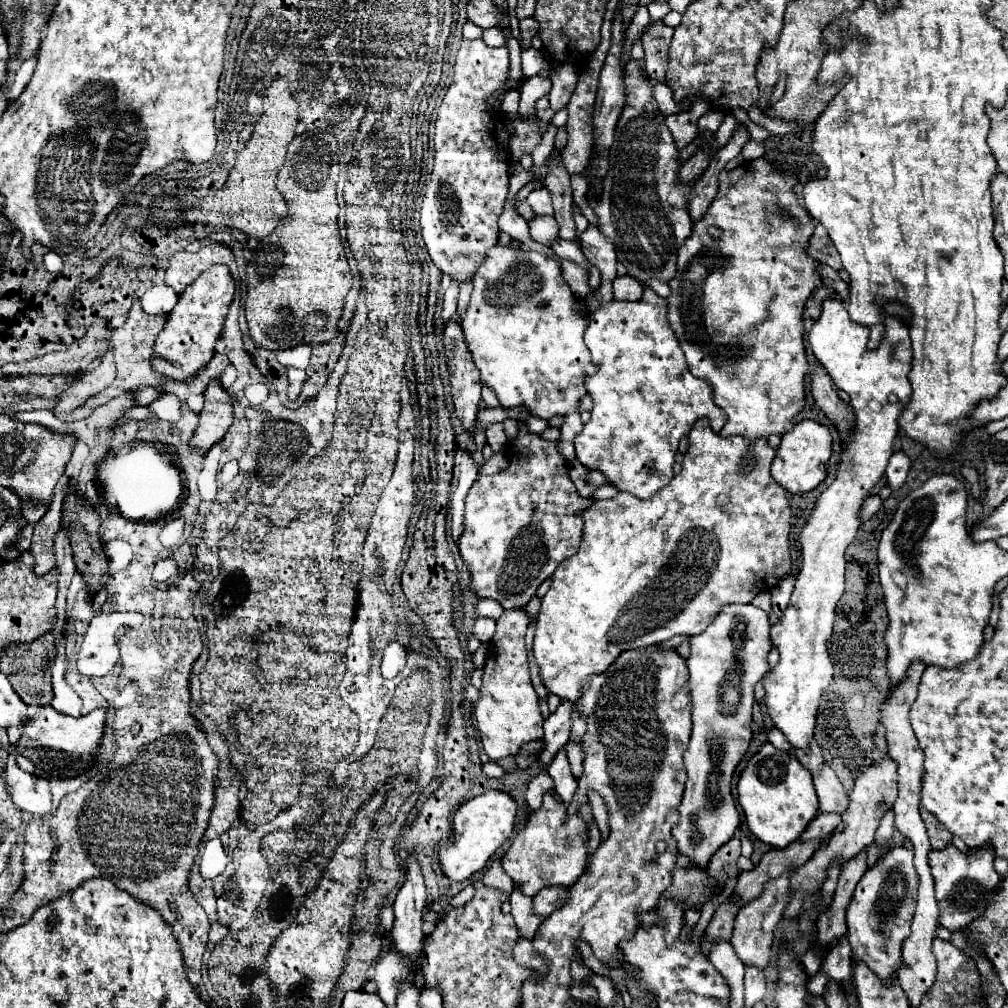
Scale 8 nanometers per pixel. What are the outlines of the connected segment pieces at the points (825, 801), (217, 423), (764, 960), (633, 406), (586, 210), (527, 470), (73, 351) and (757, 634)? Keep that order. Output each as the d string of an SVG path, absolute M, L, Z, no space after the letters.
M824 764L822 772L814 776L814 788L818 794L818 802L820 802L820 812L824 814L844 814L850 806L850 798L844 792L840 780L836 778L836 774L828 768L828 764Z
M210 382L206 392L206 402L200 412L200 424L192 436L192 446L208 452L216 442L222 440L226 430L234 420L232 396L220 382Z
M788 874L770 880L762 892L760 898L756 898L754 902L750 902L748 906L740 908L736 922L734 922L734 936L730 940L730 944L734 946L738 958L742 960L742 964L748 968L758 968L764 970L770 962L770 950L772 950L772 940L774 940L774 928L776 924L782 920L782 908L786 906L790 894L786 894L786 882L788 882Z
M644 288L642 298L636 302L612 300L598 308L590 316L584 342L592 354L592 362L598 366L598 372L584 378L586 390L594 400L594 408L590 422L574 440L576 458L588 470L602 470L608 482L622 492L648 500L672 480L672 460L678 450L678 442L688 436L696 420L710 418L712 430L720 432L726 424L724 410L714 404L710 384L690 374L684 352L668 324L668 302L652 288Z
M577 174L576 176L571 175L570 182L574 203L580 208L588 222L597 226L598 218L585 201L585 194L587 193L589 186L588 178L581 174Z
M524 422L518 424L518 436L508 444L508 468L492 476L480 476L466 496L464 530L458 538L460 554L472 574L472 588L480 598L494 598L504 608L526 606L538 586L554 574L558 564L574 556L580 546L584 518L582 512L594 504L594 498L582 498L576 492L566 468L566 458L558 452L558 442L532 434Z
M100 320L90 326L86 336L76 340L68 350L64 352L50 352L26 362L12 362L2 366L4 376L28 376L28 374L72 374L78 370L88 368L94 360L104 356L104 352L110 348L108 344L110 330Z
M728 604L722 606L714 622L706 628L706 632L692 636L690 648L692 654L686 660L690 678L688 688L692 696L692 738L684 752L684 766L688 772L684 798L680 804L680 824L672 830L674 840L678 842L678 852L686 858L690 858L696 868L706 868L712 854L726 844L730 838L734 838L738 826L740 826L740 814L736 810L734 798L732 798L732 774L740 762L740 758L746 754L748 744L752 740L752 704L754 704L754 686L756 682L768 672L768 660L766 654L772 646L770 642L770 622L766 612L760 608L754 608L752 604Z

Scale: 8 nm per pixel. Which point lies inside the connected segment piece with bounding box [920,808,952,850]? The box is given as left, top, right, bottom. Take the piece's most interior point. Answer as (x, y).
(940, 838)

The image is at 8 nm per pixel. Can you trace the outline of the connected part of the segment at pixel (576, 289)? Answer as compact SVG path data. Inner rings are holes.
M562 260L562 276L564 280L570 284L572 292L580 298L584 298L586 294L590 294L590 286L588 286L588 272L584 266Z

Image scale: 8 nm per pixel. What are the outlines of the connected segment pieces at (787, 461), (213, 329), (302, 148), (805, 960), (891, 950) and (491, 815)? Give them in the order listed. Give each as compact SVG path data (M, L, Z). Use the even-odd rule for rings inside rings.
M814 420L798 422L790 432L782 436L780 448L772 462L772 478L792 494L802 494L814 490L828 474L828 460L832 452L832 436L830 430Z
M214 264L202 272L182 294L168 314L164 330L154 344L154 368L170 380L186 380L196 374L214 356L214 344L224 328L228 306L234 298L236 282L226 264Z
M330 132L320 134L300 134L294 136L292 156L286 156L282 170L278 172L278 190L288 204L286 218L278 220L274 232L262 242L258 242L252 258L246 266L248 296L246 296L246 320L250 326L250 336L268 350L286 350L302 342L330 342L338 334L338 320L342 316L346 294L352 288L352 270L344 252L338 230L338 202L336 184L340 174L340 162L334 156L338 140Z
M808 950L808 952L802 956L802 964L804 964L808 976L816 976L816 974L820 972L820 964L822 964L822 960L820 960L812 950Z
M892 848L876 866L868 868L854 890L848 906L848 942L852 946L852 966L864 962L880 980L890 982L896 978L902 962L902 944L910 934L910 924L916 910L916 884L912 850Z
M488 790L466 804L458 808L454 814L454 834L452 840L442 844L438 848L440 854L440 864L444 874L450 880L466 880L474 872L482 870L488 860L494 856L494 852L508 840L512 838L512 832L516 828L518 816L516 816L516 800L500 790Z

